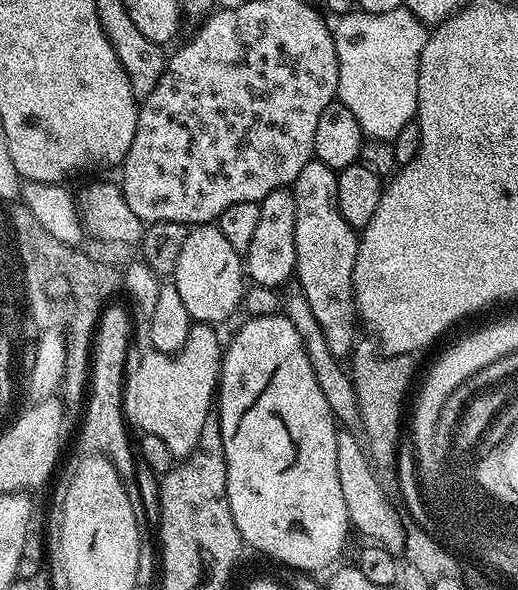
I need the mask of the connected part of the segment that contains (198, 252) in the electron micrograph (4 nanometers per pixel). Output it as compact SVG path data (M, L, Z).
M215 223L193 227L186 242L182 242L182 254L178 254L174 283L193 321L220 326L223 320L231 318L232 311L239 306L244 296L246 269L241 253L235 252L228 245Z

